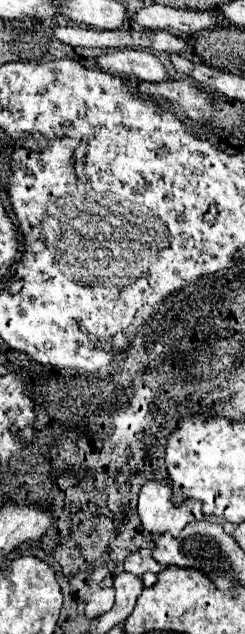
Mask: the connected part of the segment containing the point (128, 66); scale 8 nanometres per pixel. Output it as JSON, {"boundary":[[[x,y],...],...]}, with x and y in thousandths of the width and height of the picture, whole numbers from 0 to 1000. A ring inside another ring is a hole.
{"boundary":[[[461,79],[396,88],[388,101],[429,114],[502,117],[518,123],[559,123],[592,129],[682,126],[682,110],[600,79]]]}

